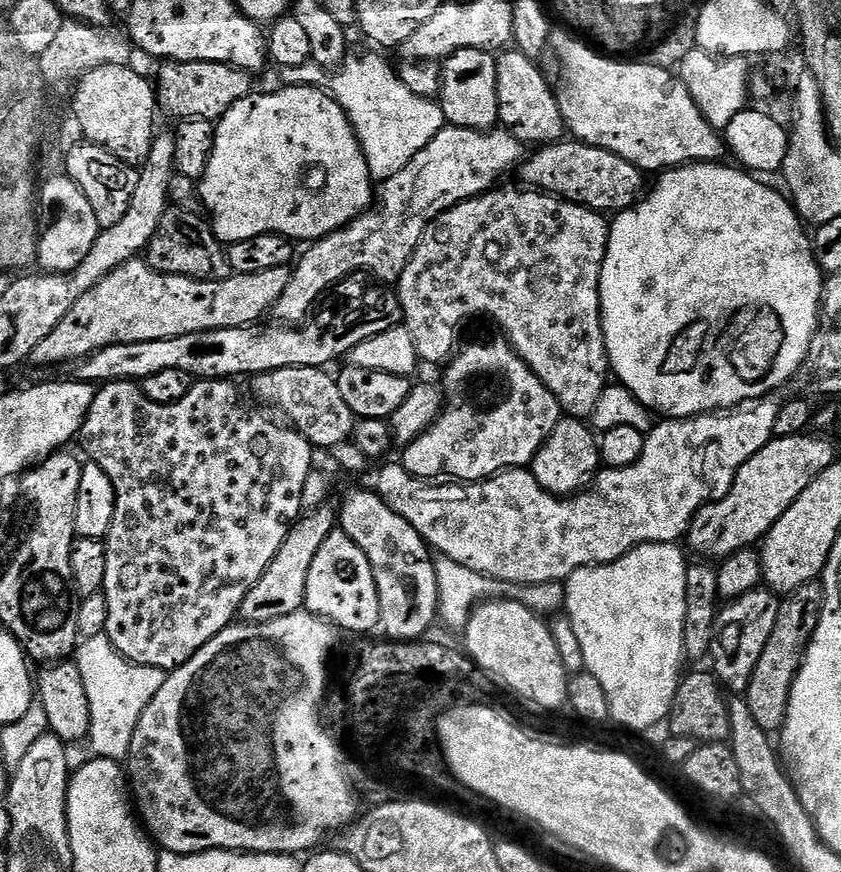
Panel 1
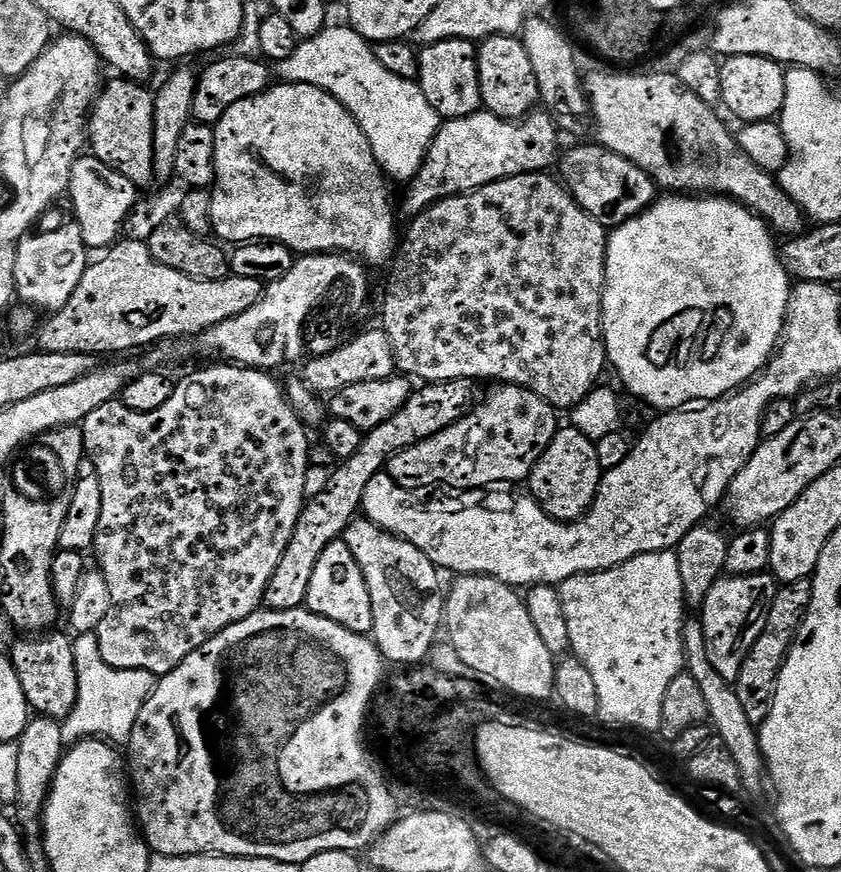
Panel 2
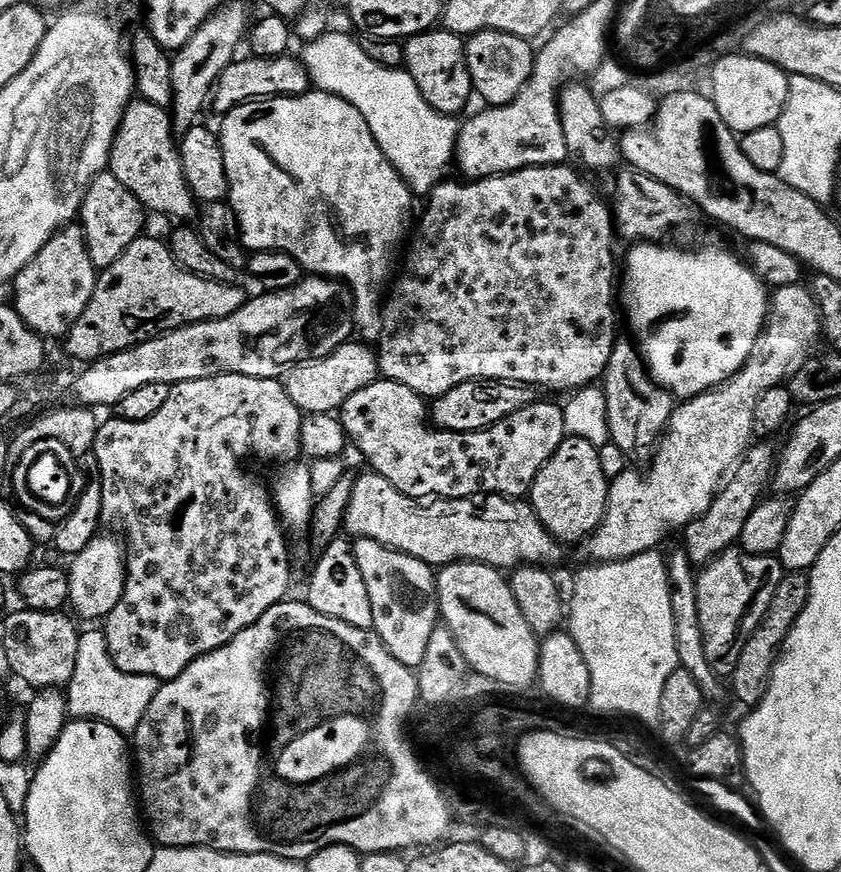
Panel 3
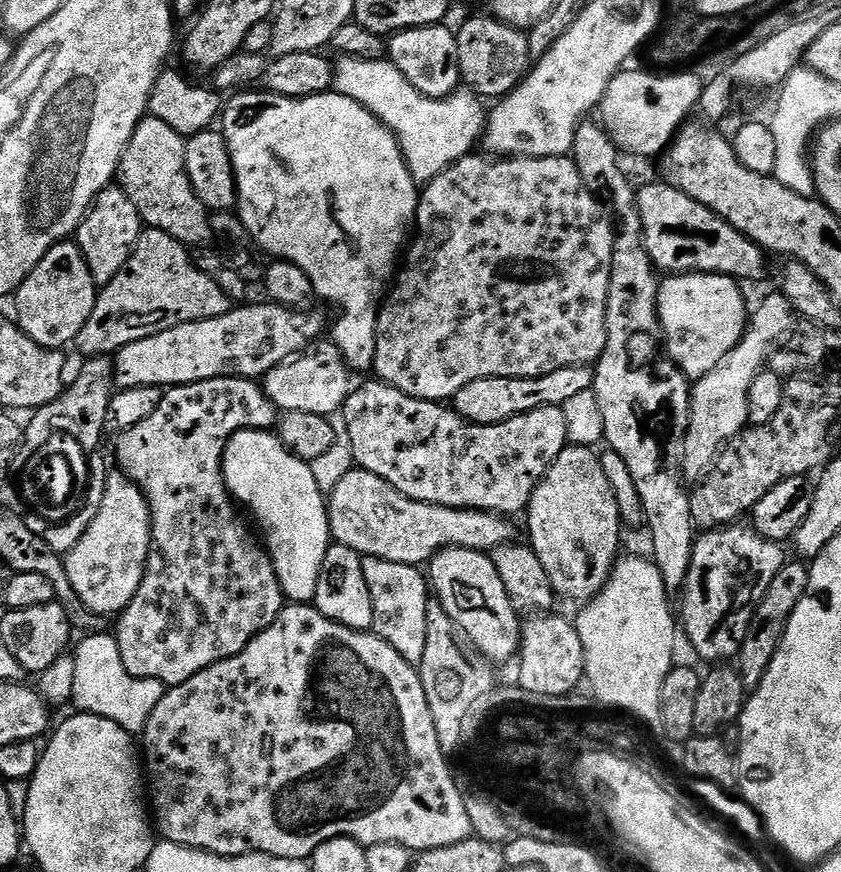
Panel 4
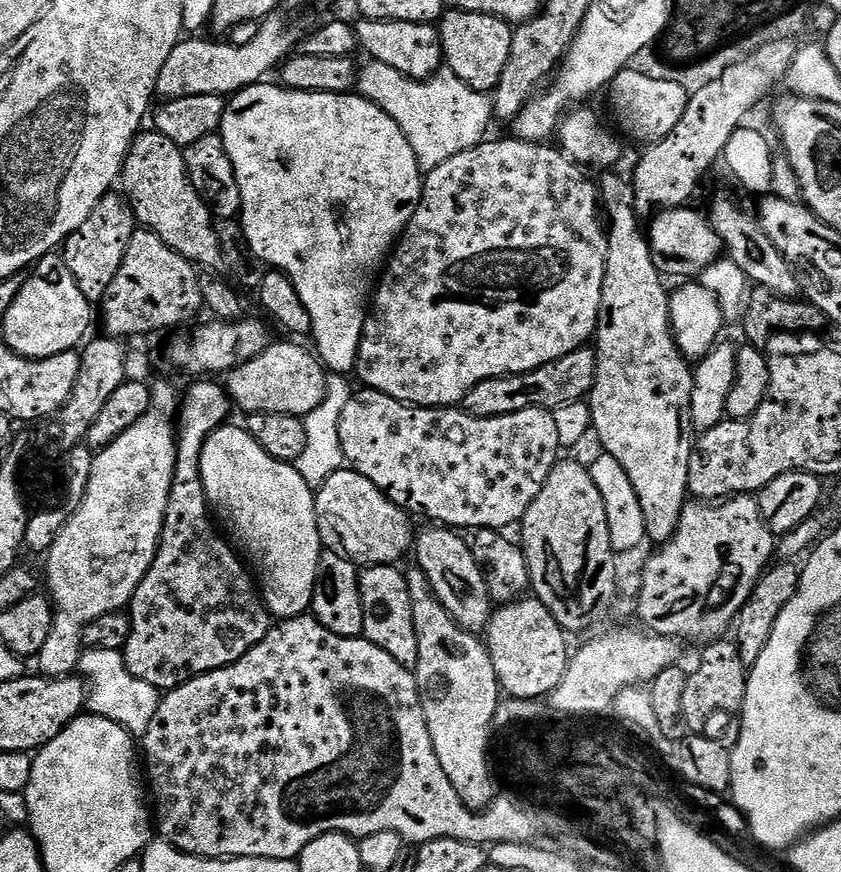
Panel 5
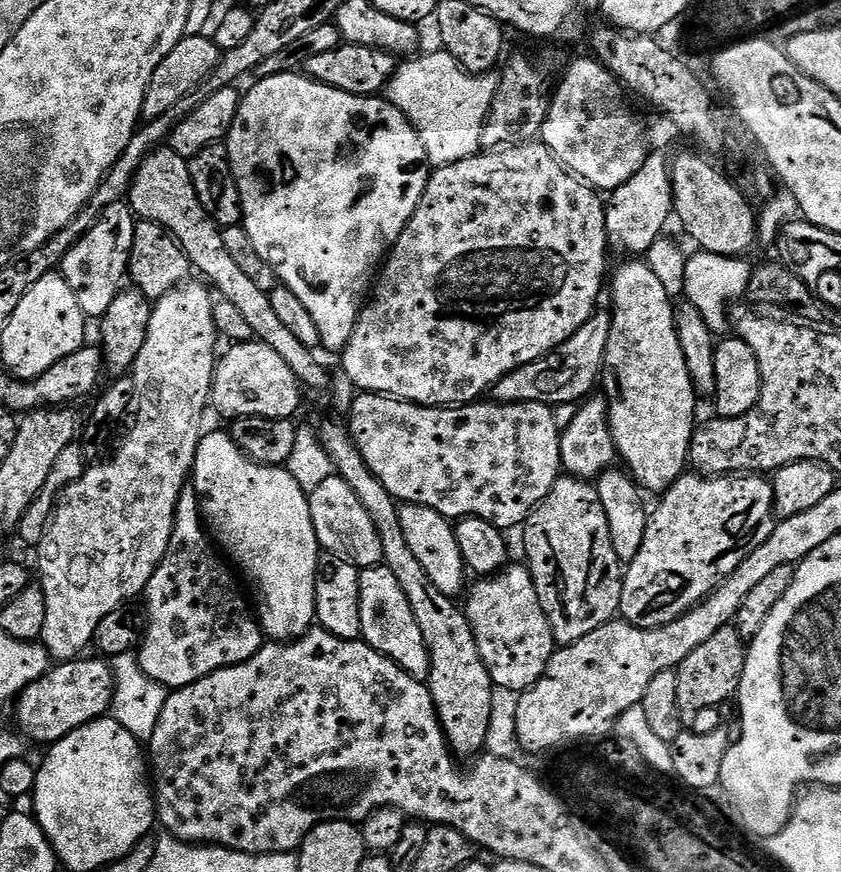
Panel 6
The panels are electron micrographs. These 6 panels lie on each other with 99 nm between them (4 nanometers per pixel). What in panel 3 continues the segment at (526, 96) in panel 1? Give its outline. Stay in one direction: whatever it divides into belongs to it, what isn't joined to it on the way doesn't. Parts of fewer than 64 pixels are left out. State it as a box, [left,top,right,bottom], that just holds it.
[464,30,536,108]

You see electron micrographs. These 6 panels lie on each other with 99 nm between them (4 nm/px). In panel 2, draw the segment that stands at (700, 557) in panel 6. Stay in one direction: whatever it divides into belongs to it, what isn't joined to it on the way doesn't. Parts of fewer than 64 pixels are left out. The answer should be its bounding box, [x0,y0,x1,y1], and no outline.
[698,571,778,682]

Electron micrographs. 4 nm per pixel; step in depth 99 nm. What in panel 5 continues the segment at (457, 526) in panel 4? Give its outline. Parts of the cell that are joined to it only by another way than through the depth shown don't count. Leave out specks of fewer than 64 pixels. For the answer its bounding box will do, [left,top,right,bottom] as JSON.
[316,466,414,566]

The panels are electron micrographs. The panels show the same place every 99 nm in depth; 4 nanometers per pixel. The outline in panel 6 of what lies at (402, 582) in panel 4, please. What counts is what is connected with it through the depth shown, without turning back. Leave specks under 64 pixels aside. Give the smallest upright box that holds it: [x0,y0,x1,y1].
[360,566,430,682]

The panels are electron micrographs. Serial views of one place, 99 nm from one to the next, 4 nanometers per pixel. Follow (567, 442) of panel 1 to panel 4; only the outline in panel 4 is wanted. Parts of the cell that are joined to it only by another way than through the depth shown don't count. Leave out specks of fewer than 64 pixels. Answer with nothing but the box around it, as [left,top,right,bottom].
[526,444,622,602]

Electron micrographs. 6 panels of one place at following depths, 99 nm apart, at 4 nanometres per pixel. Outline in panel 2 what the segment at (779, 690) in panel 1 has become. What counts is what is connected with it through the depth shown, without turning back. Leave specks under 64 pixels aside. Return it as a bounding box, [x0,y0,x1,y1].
[734,579,811,725]

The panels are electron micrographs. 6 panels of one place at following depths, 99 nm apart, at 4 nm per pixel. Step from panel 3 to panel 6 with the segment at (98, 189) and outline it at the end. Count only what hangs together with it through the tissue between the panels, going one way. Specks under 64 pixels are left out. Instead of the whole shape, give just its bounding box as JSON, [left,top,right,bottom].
[59,202,138,318]

